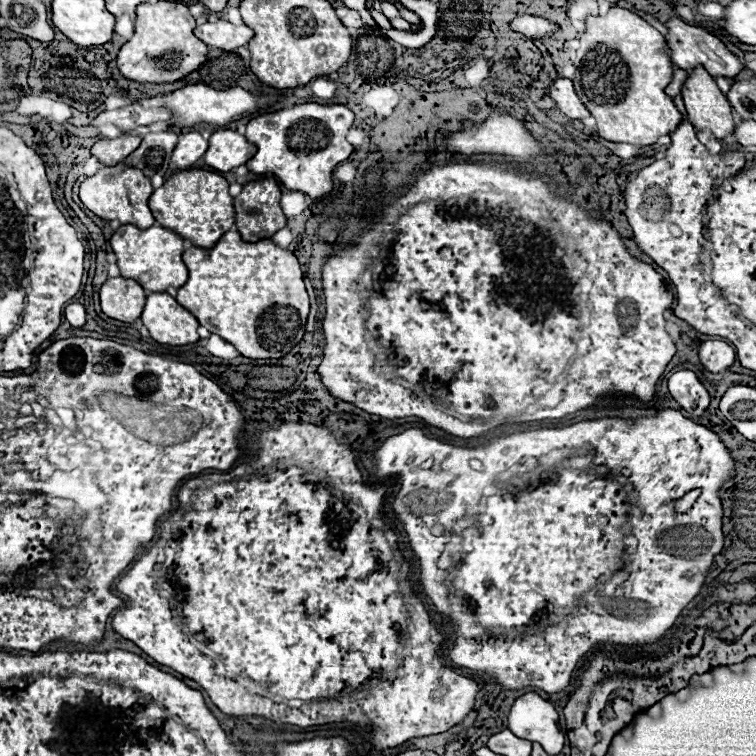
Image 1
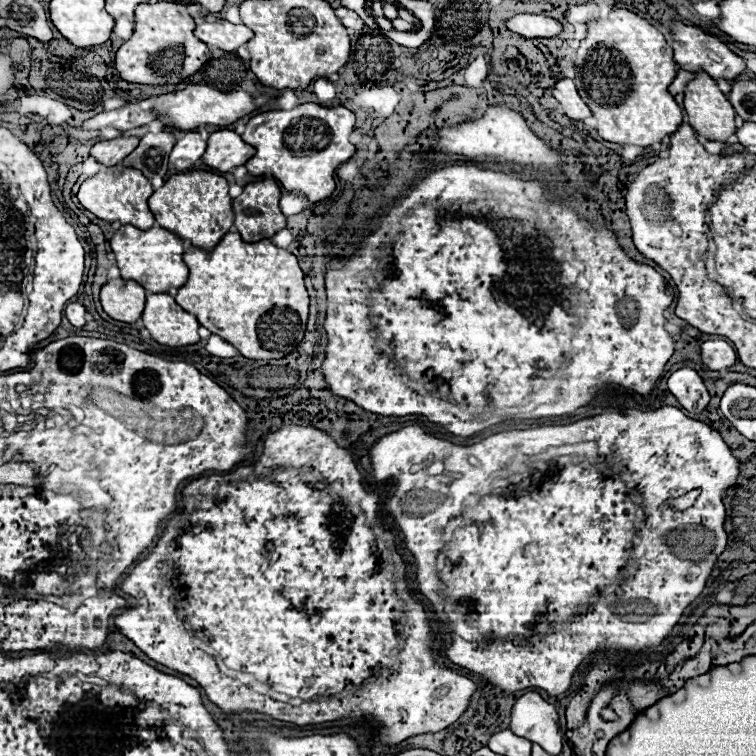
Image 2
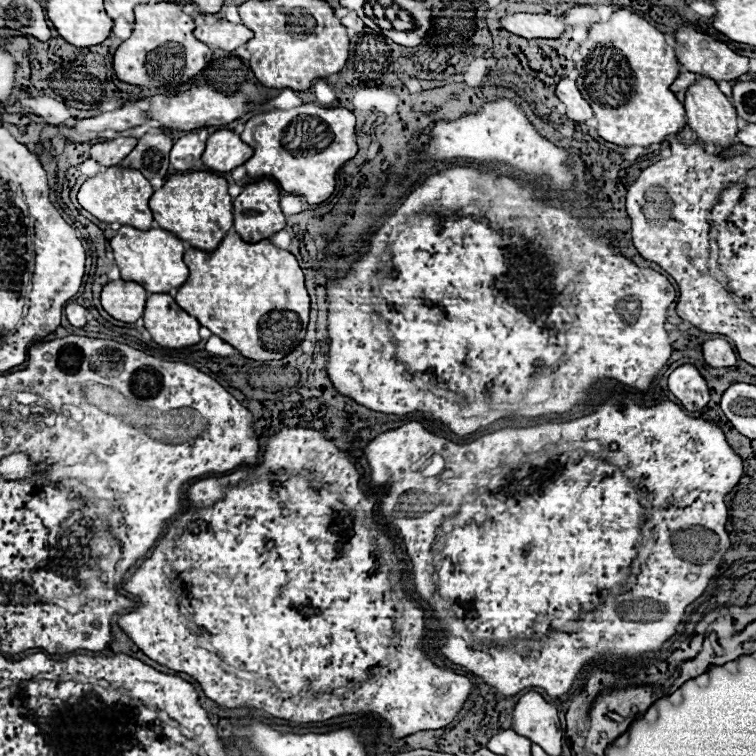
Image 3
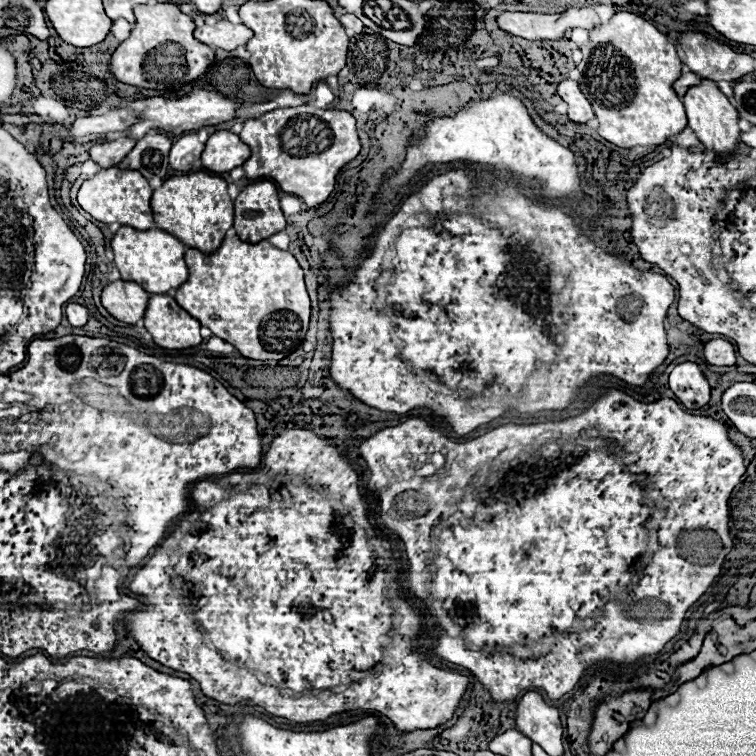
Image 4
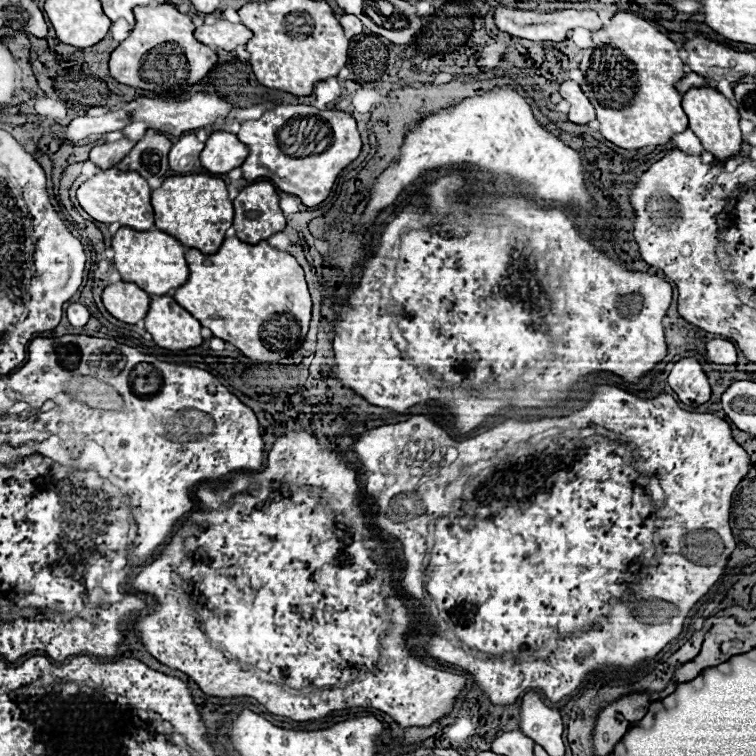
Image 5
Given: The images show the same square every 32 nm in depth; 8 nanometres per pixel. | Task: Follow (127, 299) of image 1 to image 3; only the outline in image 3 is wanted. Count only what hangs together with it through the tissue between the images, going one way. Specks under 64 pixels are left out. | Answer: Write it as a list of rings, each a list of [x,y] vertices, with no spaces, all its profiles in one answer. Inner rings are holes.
[[[114,280],[108,282],[102,290],[102,308],[116,320],[136,322],[144,314],[146,290],[136,282]]]

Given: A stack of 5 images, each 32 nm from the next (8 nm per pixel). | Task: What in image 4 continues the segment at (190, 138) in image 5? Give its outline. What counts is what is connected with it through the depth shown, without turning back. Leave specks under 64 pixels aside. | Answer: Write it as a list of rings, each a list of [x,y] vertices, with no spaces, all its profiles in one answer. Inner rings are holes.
[[[182,134],[170,150],[170,166],[180,172],[188,172],[192,164],[200,158],[204,150],[204,144],[198,140],[196,134]]]

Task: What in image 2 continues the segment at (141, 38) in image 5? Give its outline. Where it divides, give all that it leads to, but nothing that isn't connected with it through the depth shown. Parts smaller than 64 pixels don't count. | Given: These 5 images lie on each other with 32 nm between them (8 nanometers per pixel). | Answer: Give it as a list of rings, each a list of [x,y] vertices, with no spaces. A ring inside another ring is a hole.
[[[154,2],[138,6],[134,34],[116,52],[114,66],[118,70],[118,76],[132,84],[150,84],[150,86],[184,82],[210,60],[208,46],[192,34],[194,26],[196,26],[194,18],[186,12],[186,6],[182,4]],[[164,50],[176,50],[176,52],[164,52]]]

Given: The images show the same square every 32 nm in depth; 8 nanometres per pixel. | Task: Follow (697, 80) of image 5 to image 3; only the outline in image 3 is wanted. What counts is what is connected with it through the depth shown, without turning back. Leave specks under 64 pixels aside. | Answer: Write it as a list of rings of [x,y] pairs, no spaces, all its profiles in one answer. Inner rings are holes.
[[[682,72],[676,80],[674,80],[674,84],[670,86],[672,88],[672,92],[676,94],[676,98],[678,100],[684,100],[684,94],[686,94],[686,88],[690,86],[690,84],[694,84],[698,80],[698,76],[696,74],[690,74],[690,72]]]

